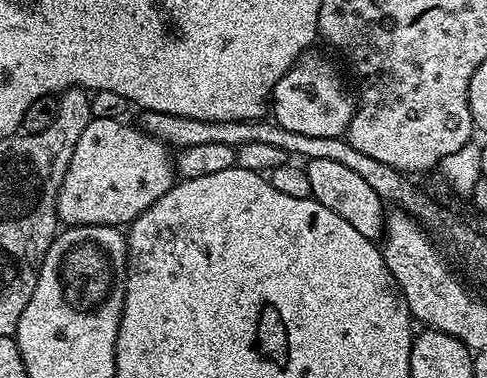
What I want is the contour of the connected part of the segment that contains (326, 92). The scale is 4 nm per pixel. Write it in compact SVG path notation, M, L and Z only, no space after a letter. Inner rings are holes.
M317 51L306 52L275 83L271 98L271 117L287 131L299 135L340 137L346 132L353 118L354 98L349 98L337 69Z

